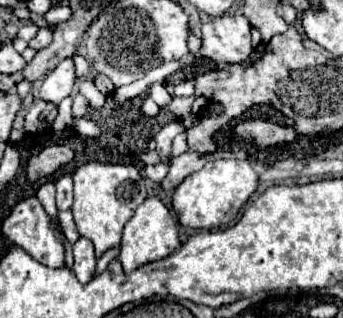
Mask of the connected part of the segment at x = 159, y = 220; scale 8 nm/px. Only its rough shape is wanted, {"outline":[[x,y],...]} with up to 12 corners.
{"outline":[[157,196],[123,228],[119,262],[129,274],[169,256],[179,228]]}

